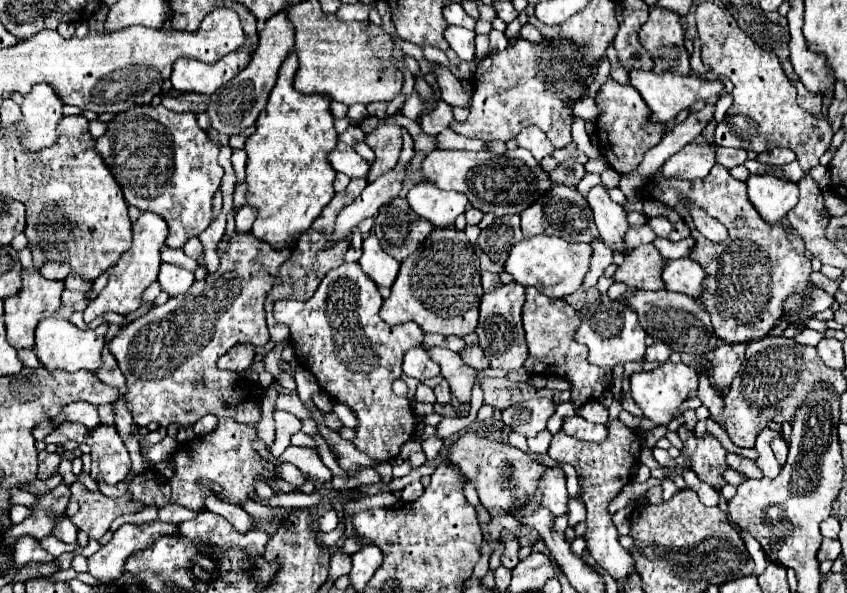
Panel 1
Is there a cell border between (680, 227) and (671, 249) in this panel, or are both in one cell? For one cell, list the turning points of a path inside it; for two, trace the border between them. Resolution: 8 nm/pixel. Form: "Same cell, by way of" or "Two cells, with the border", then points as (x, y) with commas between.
Two cells, with the border (668, 238), (671, 242), (680, 242), (681, 240), (688, 238), (690, 235)

